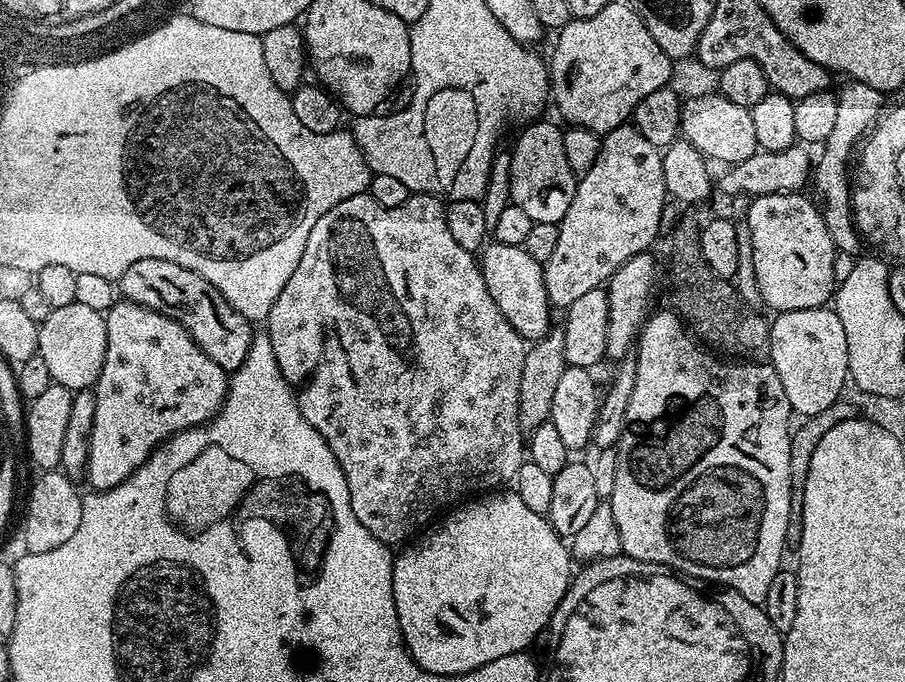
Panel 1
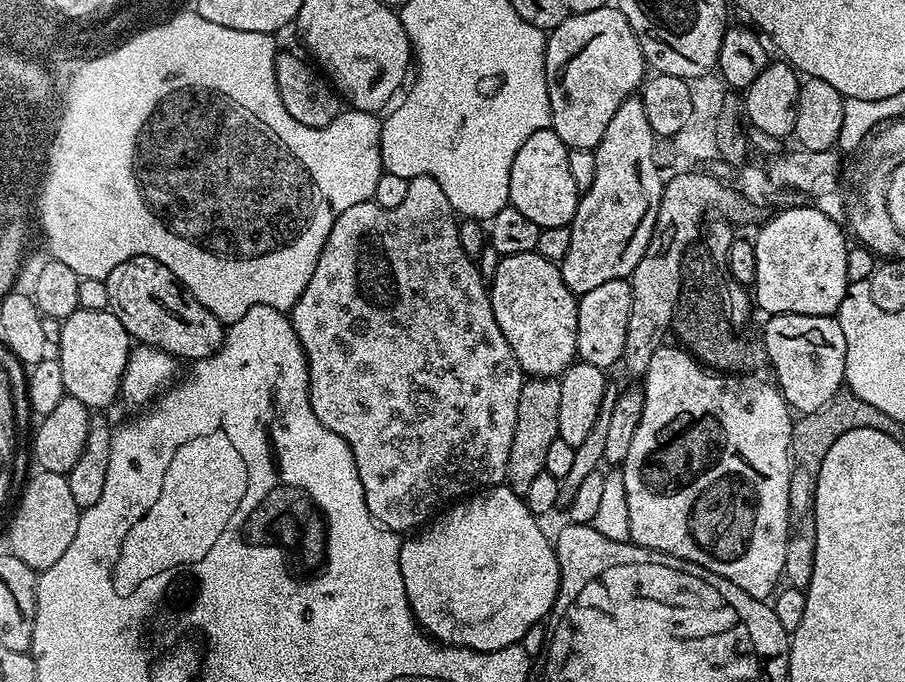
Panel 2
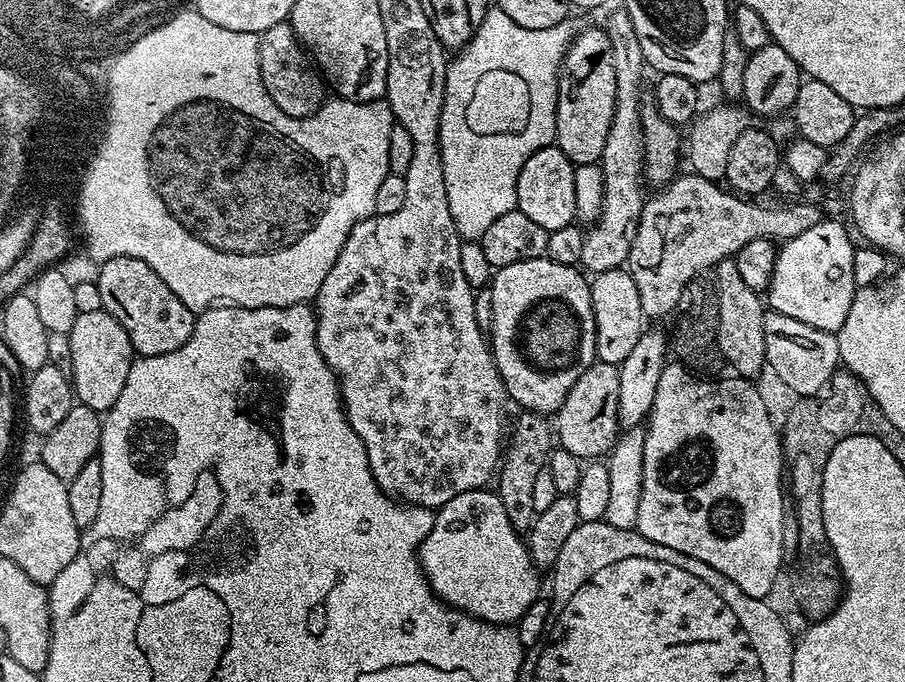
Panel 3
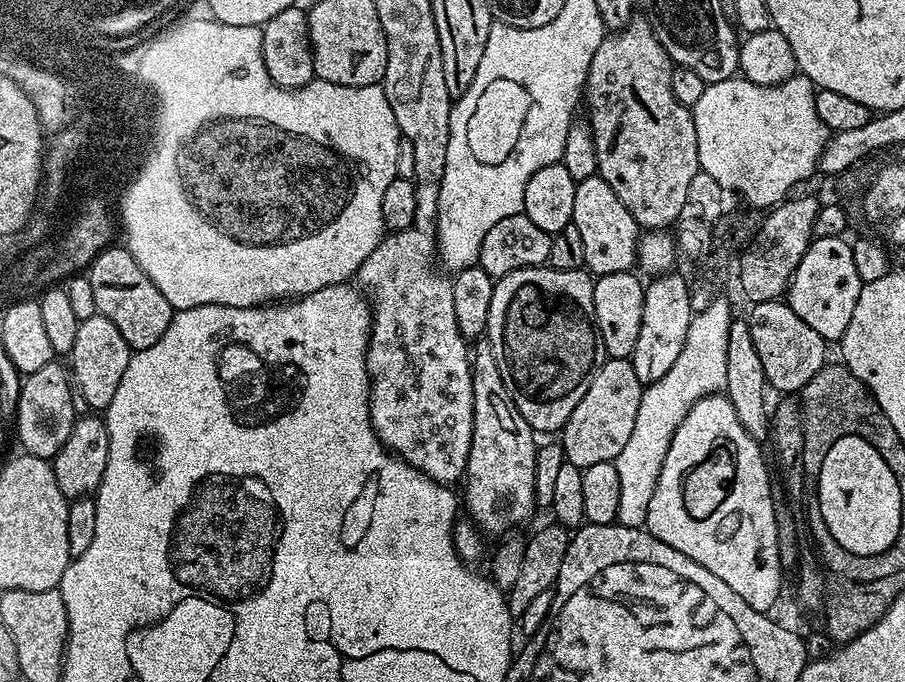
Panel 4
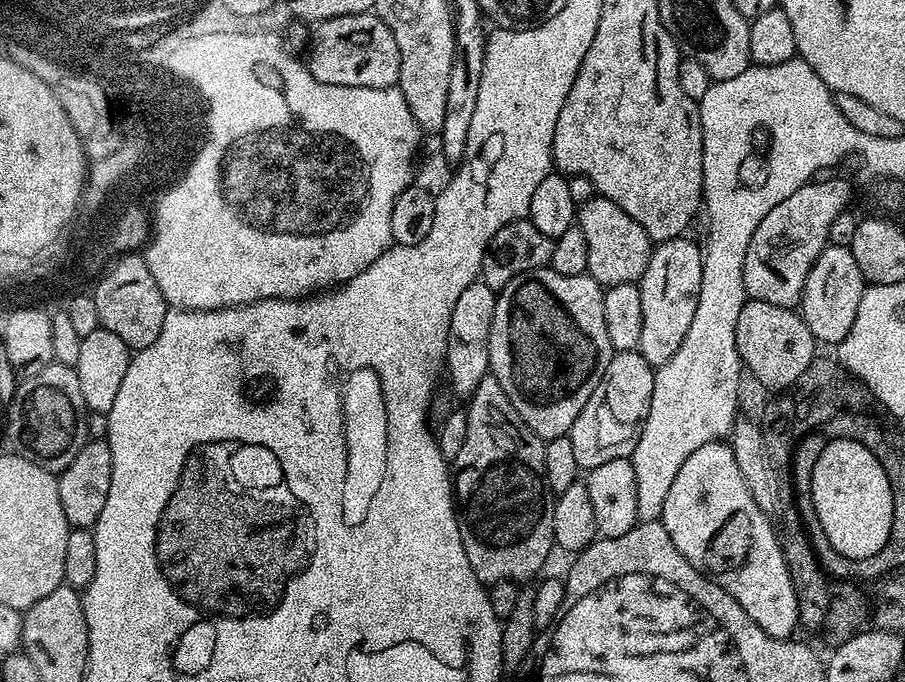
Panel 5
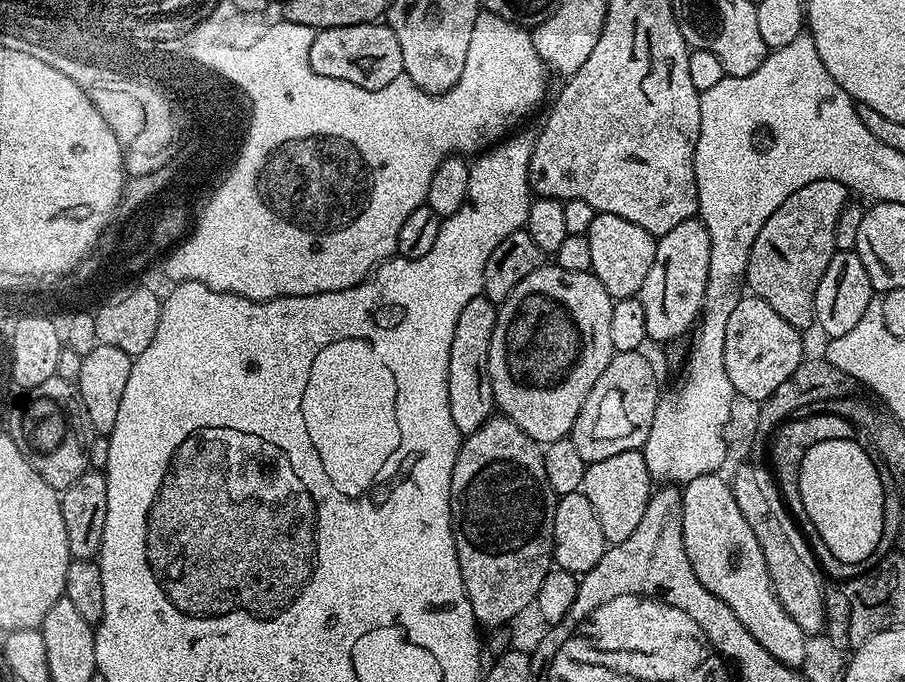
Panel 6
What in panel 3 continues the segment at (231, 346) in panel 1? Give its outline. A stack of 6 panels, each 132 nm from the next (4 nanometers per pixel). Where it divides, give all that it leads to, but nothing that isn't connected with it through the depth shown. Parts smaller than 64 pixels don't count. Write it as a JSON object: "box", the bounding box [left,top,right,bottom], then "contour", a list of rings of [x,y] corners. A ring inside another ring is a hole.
{"box":[94,256,197,356],"contour":[[[115,256],[103,261],[99,268],[100,273],[95,273],[94,279],[98,294],[102,294],[102,309],[120,323],[122,330],[126,330],[133,353],[142,356],[170,354],[170,350],[178,350],[178,346],[182,346],[192,337],[197,313],[191,312],[186,302],[182,302],[182,298],[178,298],[178,294],[174,294],[174,290],[170,290],[170,286],[166,286],[166,282],[162,282],[162,278],[158,278],[158,274],[150,270],[150,266],[146,266],[146,262],[129,256]]]}

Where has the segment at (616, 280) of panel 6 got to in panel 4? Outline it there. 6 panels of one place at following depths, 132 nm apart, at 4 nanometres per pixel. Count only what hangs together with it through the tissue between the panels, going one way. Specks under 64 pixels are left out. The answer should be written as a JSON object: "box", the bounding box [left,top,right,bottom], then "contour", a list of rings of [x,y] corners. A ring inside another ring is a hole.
{"box":[571,174,642,277],"contour":[[[599,174],[577,183],[571,224],[578,226],[582,234],[582,246],[586,253],[584,268],[593,277],[631,272],[637,267],[636,251],[642,229],[630,210],[618,202],[618,194],[614,194],[610,182],[606,182]]]}

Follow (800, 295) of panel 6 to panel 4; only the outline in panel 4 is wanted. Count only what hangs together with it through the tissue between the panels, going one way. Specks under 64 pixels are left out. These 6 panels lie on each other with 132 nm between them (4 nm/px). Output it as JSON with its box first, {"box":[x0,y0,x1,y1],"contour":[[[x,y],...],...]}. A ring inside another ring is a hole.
{"box":[738,196,821,304],"contour":[[[798,196],[777,204],[761,219],[756,237],[748,243],[744,249],[744,257],[738,261],[740,288],[752,304],[781,299],[798,270],[798,262],[802,262],[806,250],[812,244],[814,218],[818,214],[821,201],[812,196]]]}

